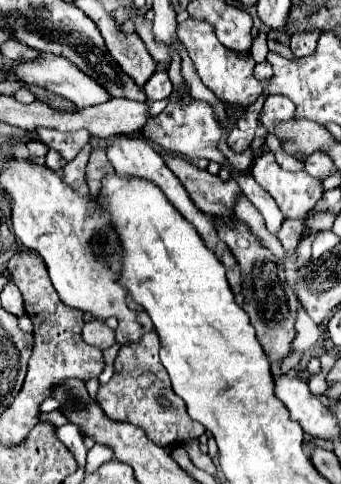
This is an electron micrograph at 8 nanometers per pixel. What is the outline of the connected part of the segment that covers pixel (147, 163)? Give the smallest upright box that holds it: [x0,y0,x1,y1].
[106,136,220,252]

